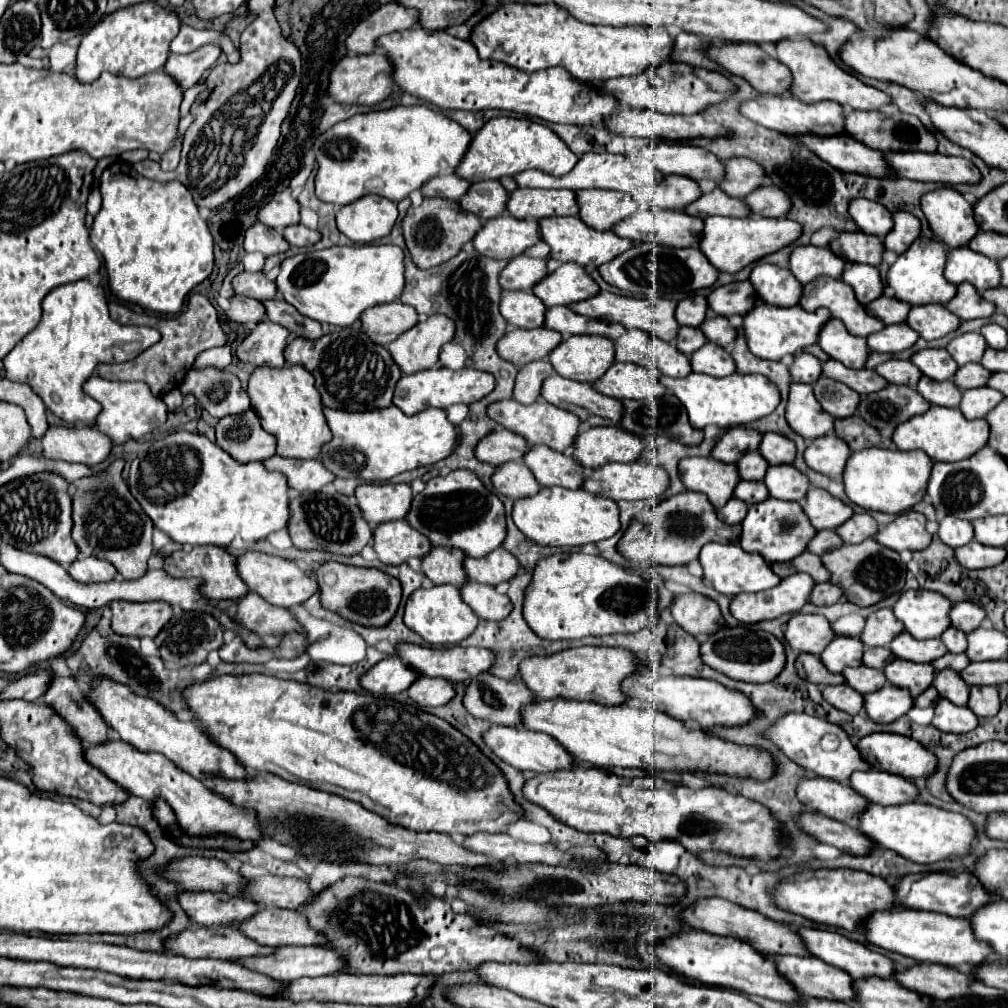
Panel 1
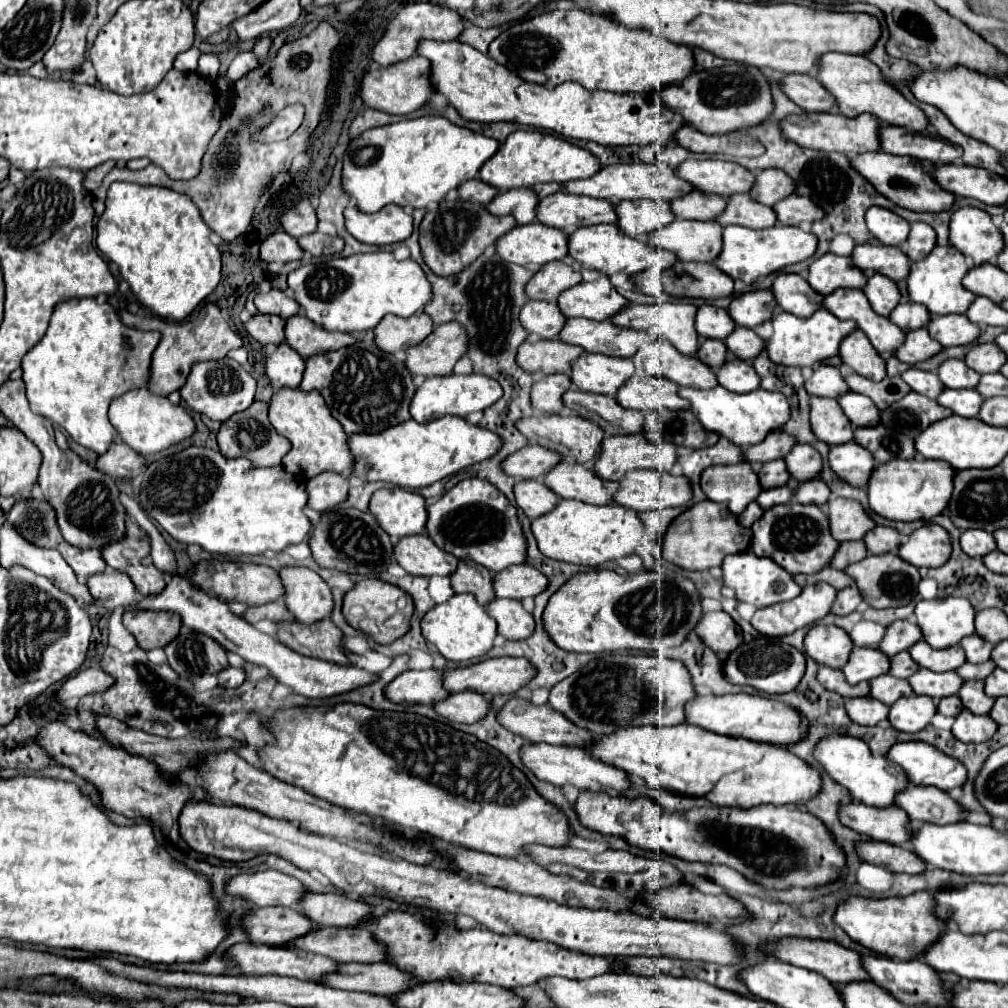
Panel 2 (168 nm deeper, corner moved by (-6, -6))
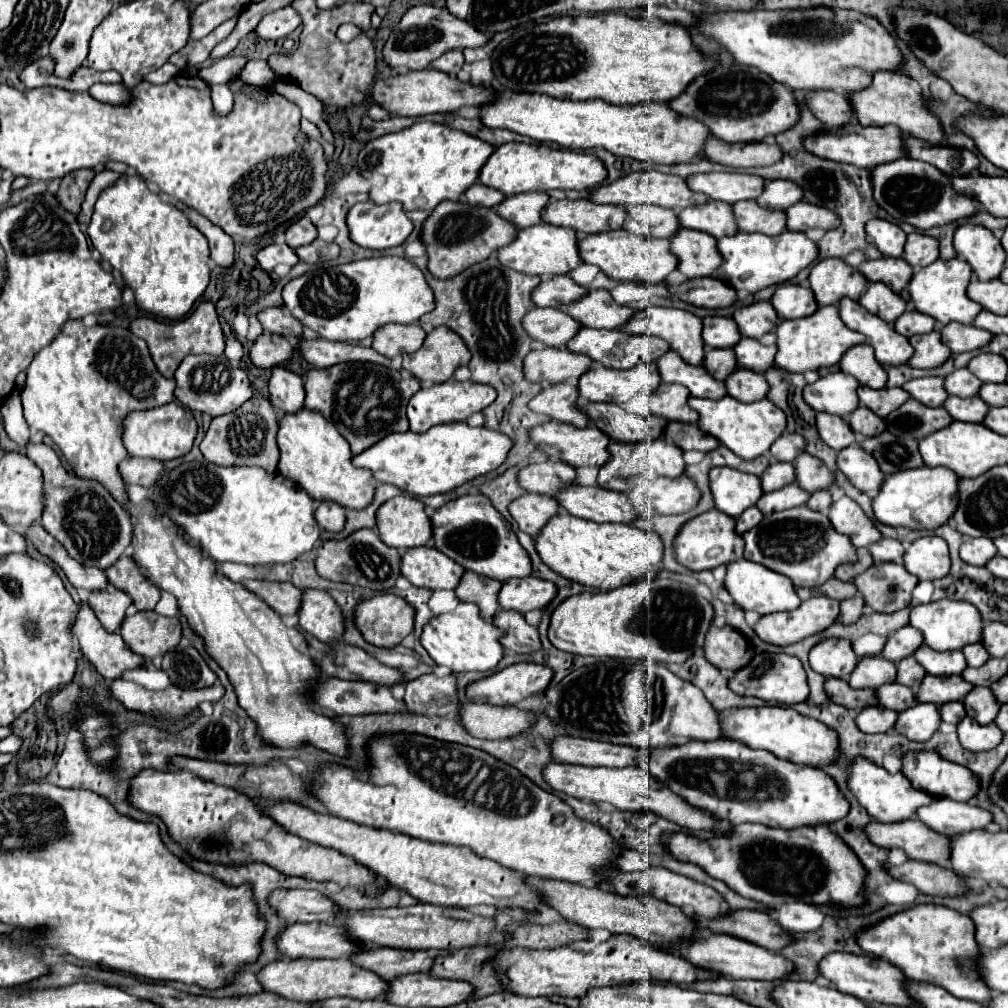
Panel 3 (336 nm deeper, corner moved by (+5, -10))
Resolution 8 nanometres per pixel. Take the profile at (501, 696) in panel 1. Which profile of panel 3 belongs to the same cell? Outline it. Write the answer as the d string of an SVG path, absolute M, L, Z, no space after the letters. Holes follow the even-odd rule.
M561 736L551 742L551 752L557 762L581 764L581 766L607 766L607 768L625 768L637 766L639 760L649 756L649 750L619 746L609 742Z

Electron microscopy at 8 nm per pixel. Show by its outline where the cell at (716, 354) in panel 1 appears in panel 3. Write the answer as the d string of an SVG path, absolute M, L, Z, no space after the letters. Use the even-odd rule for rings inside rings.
M737 368L727 380L727 394L741 400L741 402L755 402L763 400L769 392L769 384L763 374L757 374L747 368Z

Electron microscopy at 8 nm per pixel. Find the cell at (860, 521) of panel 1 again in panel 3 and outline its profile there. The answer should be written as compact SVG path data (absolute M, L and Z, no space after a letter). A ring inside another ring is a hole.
M883 538L875 544L869 546L875 562L901 562L903 560L903 544L899 540L893 540L893 538Z

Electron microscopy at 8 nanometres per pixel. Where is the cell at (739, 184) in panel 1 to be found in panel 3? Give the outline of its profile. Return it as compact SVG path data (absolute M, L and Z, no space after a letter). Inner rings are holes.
M771 180L767 182L763 194L757 198L757 204L771 210L787 210L791 204L801 202L803 190L789 180Z

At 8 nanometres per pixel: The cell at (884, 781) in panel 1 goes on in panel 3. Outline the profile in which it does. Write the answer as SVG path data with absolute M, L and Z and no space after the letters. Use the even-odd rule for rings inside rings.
M939 798L933 800L933 804L919 808L917 818L945 836L957 836L959 832L969 832L975 828L985 830L993 822L991 812L969 802L961 804L949 798Z

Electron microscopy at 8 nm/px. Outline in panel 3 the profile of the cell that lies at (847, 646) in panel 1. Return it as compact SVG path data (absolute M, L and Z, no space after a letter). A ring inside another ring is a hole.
M883 656L861 658L855 672L849 676L853 688L879 688L895 682L895 664Z

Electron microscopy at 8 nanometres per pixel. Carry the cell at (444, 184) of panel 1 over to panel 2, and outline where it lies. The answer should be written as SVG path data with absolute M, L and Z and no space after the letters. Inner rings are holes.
M474 178L470 182L462 182L458 186L458 198L460 200L470 200L470 202L476 202L476 204L488 204L496 196L496 192L498 190L494 190L492 186L484 184L478 178Z

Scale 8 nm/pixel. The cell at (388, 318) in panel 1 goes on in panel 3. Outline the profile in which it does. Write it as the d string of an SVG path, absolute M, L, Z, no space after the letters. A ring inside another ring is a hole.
M387 324L385 328L379 328L379 332L375 332L373 348L383 356L393 358L397 354L417 352L423 340L425 340L425 332L417 324L409 324L409 326Z

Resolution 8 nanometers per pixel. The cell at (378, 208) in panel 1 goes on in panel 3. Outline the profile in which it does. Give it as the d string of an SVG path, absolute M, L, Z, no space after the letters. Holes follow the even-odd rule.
M359 202L347 214L351 240L363 248L385 250L401 246L413 232L413 222L401 204Z

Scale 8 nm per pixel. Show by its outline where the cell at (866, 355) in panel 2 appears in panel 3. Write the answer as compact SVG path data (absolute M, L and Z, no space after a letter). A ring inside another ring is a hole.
M857 344L849 348L841 360L841 370L855 376L863 386L883 388L887 384L887 372L875 360L875 350L869 344Z

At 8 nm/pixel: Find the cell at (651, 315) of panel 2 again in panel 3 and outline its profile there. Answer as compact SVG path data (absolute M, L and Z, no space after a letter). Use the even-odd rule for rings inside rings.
M655 306L655 308L647 308L647 310L639 310L623 328L623 332L631 332L631 334L653 334L659 336L663 340L667 340L671 344L671 348L689 364L703 364L705 358L705 344L701 338L701 318L697 318L691 312L679 310L679 308L663 308L663 306Z

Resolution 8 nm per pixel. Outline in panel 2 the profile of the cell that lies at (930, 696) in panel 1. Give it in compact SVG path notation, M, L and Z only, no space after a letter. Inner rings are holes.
M950 696L950 698L942 698L936 708L944 716L956 716L962 710L962 704L960 704L960 698L958 696Z

